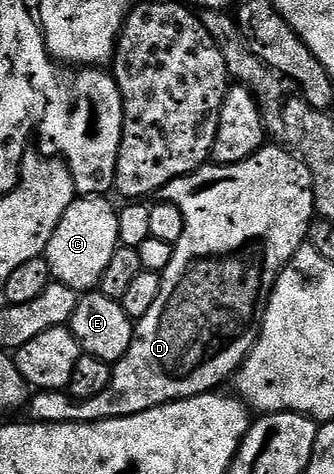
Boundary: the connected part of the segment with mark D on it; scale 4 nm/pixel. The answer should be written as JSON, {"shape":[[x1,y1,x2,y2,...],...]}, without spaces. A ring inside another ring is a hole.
{"shape":[[277,143,266,144,258,153,253,153,247,159,239,163,230,165,218,165,216,163,206,163,194,173,188,173,186,177,177,177,171,183,167,183,160,191,160,200,169,201,179,207,185,216,185,239,183,250,185,249,185,265,174,263,165,268,161,274,161,294,159,299,155,299,155,304,151,306,151,311,143,315,143,319,136,322,133,330,133,342,123,355,121,361,112,366,113,378,109,381,109,386,95,399,76,402,65,391,37,391,32,394,27,405,27,413,30,413,34,422,50,425,51,423,71,423,79,421,82,423,92,423,94,421,106,421,116,417,130,417,136,413,142,413,148,409,154,409,156,405,165,405,168,401,182,401,185,397,194,397,200,393,212,393,225,380,232,378,241,365,249,357,249,353,255,347,255,343,261,337,261,321,265,317,265,308,269,305,269,296,273,293,273,288,277,282,277,276,285,270,285,265,299,251,299,247,306,244,309,236,309,225,315,220,315,202,313,200,313,176,308,165,296,152,282,147],[216,253,225,253,217,261]]}

